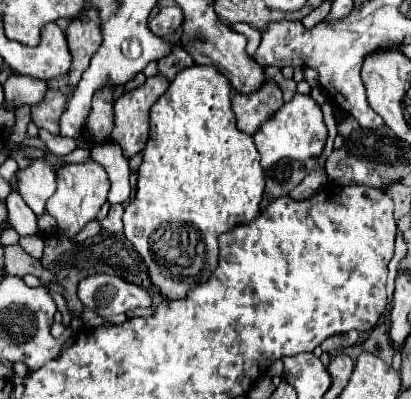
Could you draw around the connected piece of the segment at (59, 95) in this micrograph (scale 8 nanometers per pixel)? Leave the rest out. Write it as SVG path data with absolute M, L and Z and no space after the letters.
M47 90L47 96L37 106L31 106L31 118L33 122L51 132L59 134L59 118L67 108L67 96L61 90Z

